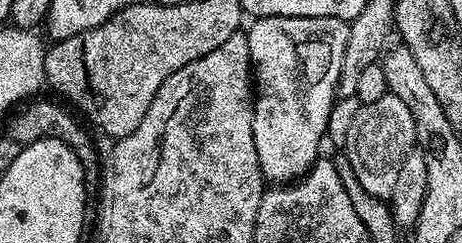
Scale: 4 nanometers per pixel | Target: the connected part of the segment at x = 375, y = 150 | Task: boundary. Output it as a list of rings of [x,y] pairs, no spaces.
[[[391,94],[378,98],[378,102],[361,104],[360,109],[354,114],[344,135],[342,148],[348,154],[359,182],[362,182],[362,186],[370,194],[383,198],[391,197],[394,182],[398,182],[398,170],[402,170],[402,162],[406,158],[406,154],[416,143],[416,128],[412,125],[413,122],[414,114],[410,114],[406,102],[402,102],[402,98]]]

